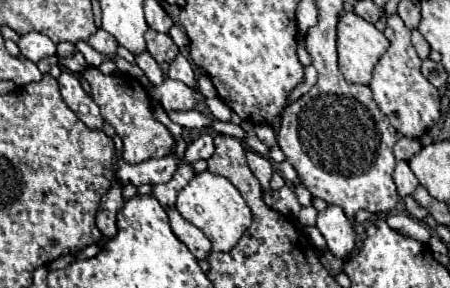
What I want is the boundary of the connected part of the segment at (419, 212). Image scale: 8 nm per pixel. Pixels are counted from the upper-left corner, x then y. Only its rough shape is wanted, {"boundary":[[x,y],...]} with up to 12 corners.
{"boundary":[[404,197],[406,211],[422,221],[428,211],[420,207],[414,197]]}

